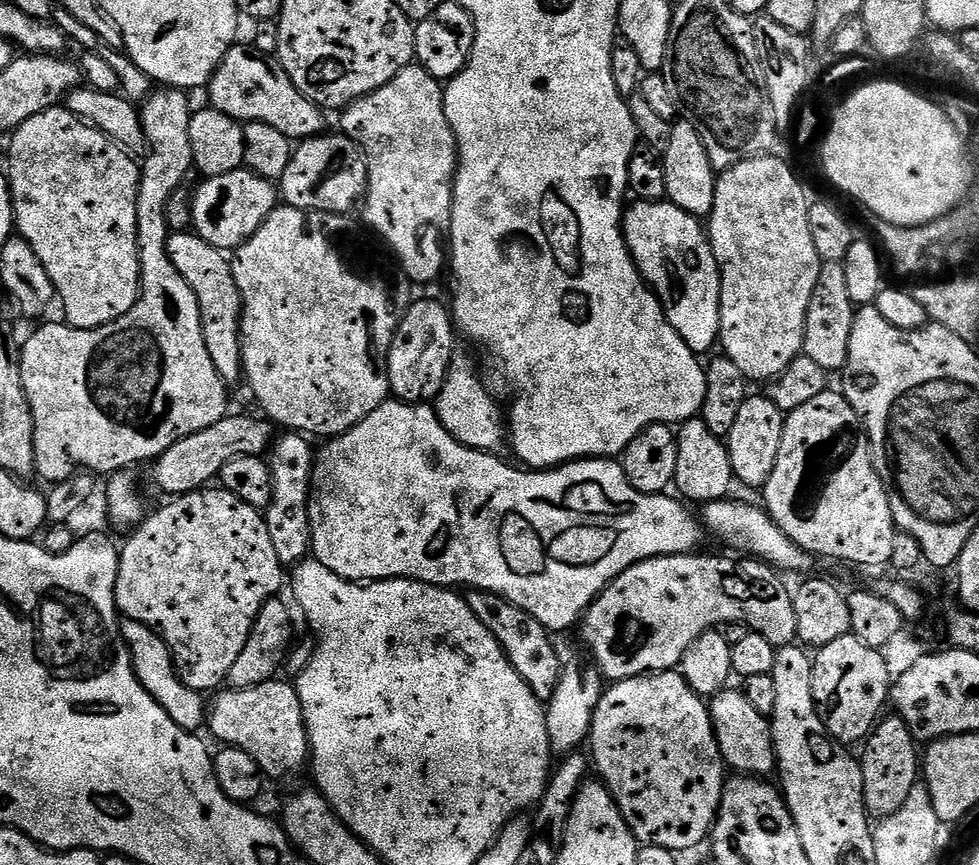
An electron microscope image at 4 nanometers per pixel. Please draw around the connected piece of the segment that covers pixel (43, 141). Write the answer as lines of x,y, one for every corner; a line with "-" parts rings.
57,106
42,114
34,114
22,126
11,133
12,141
8,144
8,169
6,175
10,182
14,214
16,215
16,232
34,246
34,254
38,254
42,266
46,266
46,274
50,274
50,282
56,287
58,304
64,307
63,319
73,328
101,328
126,314
140,297
140,259
138,258
138,186
140,185
140,164
133,157
120,149
108,137
104,136
91,124
84,123
80,117
68,111
67,107

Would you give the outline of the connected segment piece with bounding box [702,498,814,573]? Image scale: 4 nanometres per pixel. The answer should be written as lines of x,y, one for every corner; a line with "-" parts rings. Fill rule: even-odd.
725,498
703,505
702,523
709,533
712,532
724,544
737,548
737,553
751,554
755,559
784,572
808,572
814,563
811,552
800,548
782,531
763,507
743,504
740,500
-
704,512
704,516
703,516
-
781,568
781,569
780,569
-
784,571
784,572
783,572

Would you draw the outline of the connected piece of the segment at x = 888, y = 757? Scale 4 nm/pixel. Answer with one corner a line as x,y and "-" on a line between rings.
888,715
873,727
871,736
863,745
864,756
859,757
864,783
864,806
876,818
883,818
901,810
910,790
918,785
918,777
922,772
922,756
919,751
916,753
916,737
901,716

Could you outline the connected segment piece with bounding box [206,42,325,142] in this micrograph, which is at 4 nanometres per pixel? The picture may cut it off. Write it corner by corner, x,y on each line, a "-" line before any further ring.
233,44
212,75
211,82
206,85
206,93
212,99
209,100
211,107
244,124
266,122
266,126
274,126
274,130
286,134
293,142
321,135
325,131
325,113
320,105
297,90
290,74
286,74
276,56
267,56
257,48
244,44

